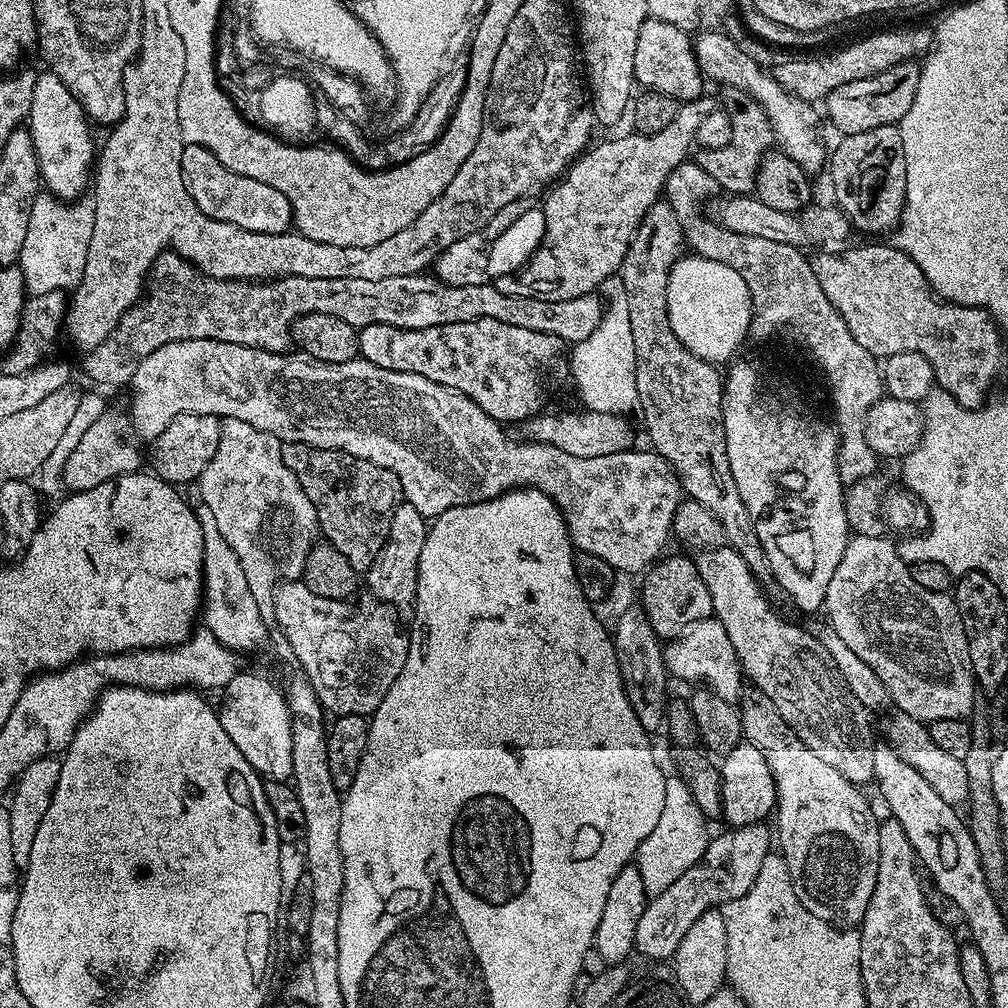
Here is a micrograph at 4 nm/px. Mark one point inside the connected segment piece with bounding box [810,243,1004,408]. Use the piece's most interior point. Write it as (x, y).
(888, 305)

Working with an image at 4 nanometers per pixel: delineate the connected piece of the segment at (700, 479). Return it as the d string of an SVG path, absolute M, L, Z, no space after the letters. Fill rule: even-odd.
M658 202L645 214L644 221L638 226L626 258L618 273L618 280L624 283L622 295L630 310L630 334L634 334L636 351L636 389L638 390L638 412L644 415L644 428L648 431L651 447L667 462L680 478L681 489L691 499L702 502L706 510L722 526L727 547L734 549L755 572L757 577L769 575L768 559L764 557L762 546L758 542L752 519L746 510L746 502L738 494L734 474L730 474L730 458L726 454L726 434L724 433L724 381L722 372L715 364L707 364L698 358L674 334L668 321L666 306L666 286L668 275L676 261L686 252L686 228L671 204Z

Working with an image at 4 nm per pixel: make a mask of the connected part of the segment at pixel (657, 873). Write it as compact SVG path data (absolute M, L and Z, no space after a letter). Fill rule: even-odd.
M675 779L668 780L666 804L662 806L662 818L658 818L658 826L654 826L650 834L646 834L642 846L634 857L634 866L642 874L644 891L649 897L666 890L670 882L682 878L682 874L686 874L690 866L697 864L703 858L710 839L709 821L694 802L692 792L683 779Z

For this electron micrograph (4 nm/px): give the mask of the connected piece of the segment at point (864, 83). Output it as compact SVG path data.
M903 60L890 70L882 70L882 74L874 74L870 78L862 78L858 82L846 82L846 86L838 86L826 101L828 116L840 134L862 134L862 130L874 130L874 126L887 124L899 125L902 117L908 114L910 105L914 103L914 94L918 94L921 65L914 60Z

